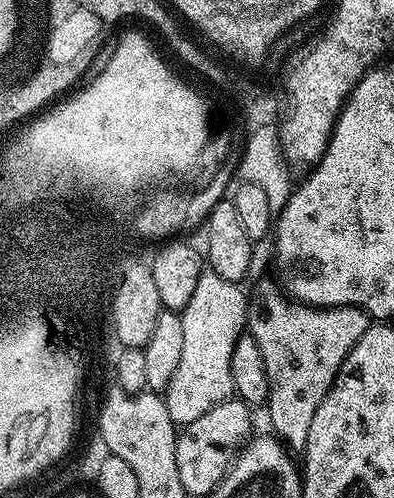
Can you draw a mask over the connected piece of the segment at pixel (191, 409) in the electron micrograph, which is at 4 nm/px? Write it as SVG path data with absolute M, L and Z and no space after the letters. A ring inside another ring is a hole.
M209 269L204 270L201 281L197 281L197 289L193 289L193 297L189 305L181 310L183 324L181 325L183 339L183 351L181 352L181 365L177 365L177 373L173 373L173 381L169 381L165 392L169 416L177 425L186 425L197 421L201 413L213 409L221 401L232 398L235 386L233 385L233 373L231 372L231 357L236 341L244 330L247 322L247 309L249 295L243 292L244 288L233 281L225 281L225 277L217 277Z

